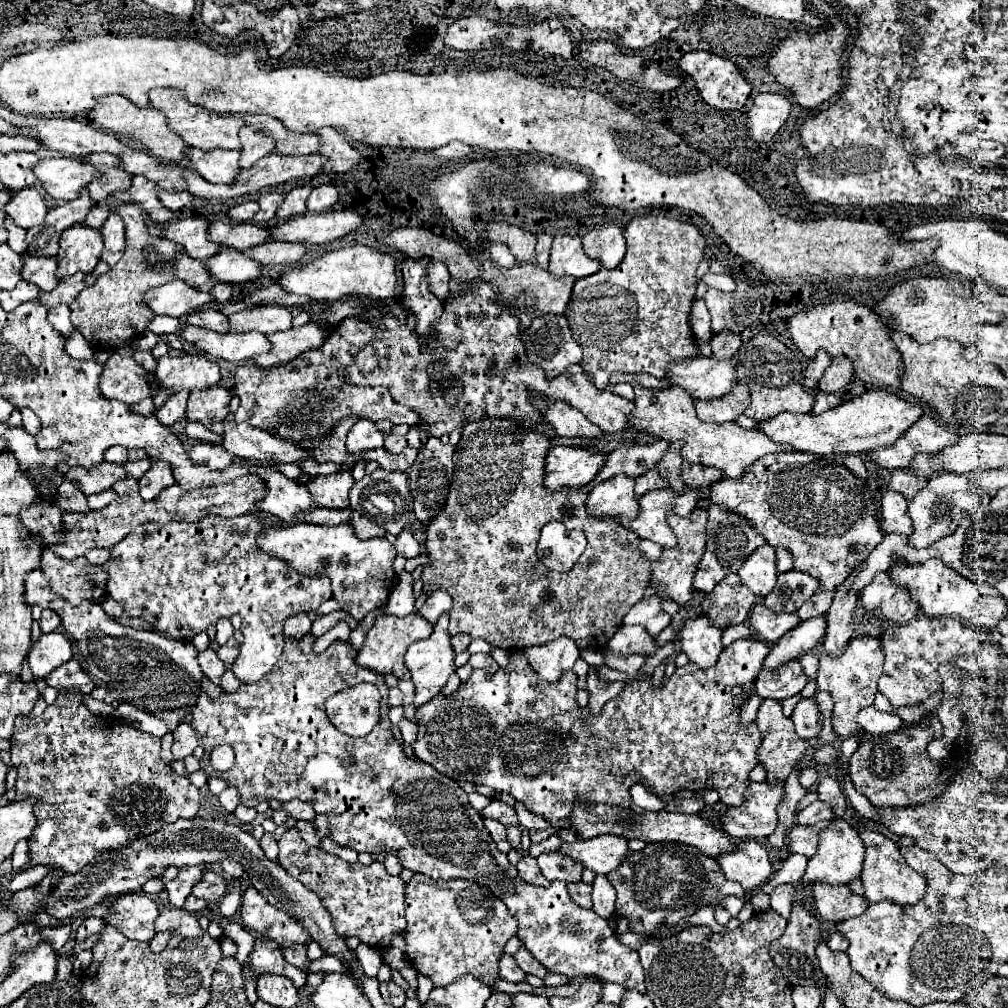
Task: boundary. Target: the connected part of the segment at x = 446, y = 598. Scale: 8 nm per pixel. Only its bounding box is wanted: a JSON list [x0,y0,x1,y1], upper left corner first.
[419,590,451,624]

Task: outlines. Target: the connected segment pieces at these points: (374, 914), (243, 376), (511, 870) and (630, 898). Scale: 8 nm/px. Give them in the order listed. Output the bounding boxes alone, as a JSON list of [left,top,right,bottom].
[[279,828,405,948],[235,318,419,442],[191,634,645,992],[607,844,745,936]]

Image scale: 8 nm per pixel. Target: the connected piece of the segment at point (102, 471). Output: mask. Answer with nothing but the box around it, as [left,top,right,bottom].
[63,462,129,496]

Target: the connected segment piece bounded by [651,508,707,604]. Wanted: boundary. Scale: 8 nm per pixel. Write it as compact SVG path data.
M695 508L689 518L679 518L677 514L669 514L667 518L671 530L675 532L679 544L671 550L663 550L663 556L653 562L653 578L651 578L651 586L659 588L663 592L663 596L671 598L677 604L687 604L693 596L693 574L697 572L697 562L701 560L701 554L705 552L705 542L707 542L707 532L705 532L705 524L707 524L707 510Z

